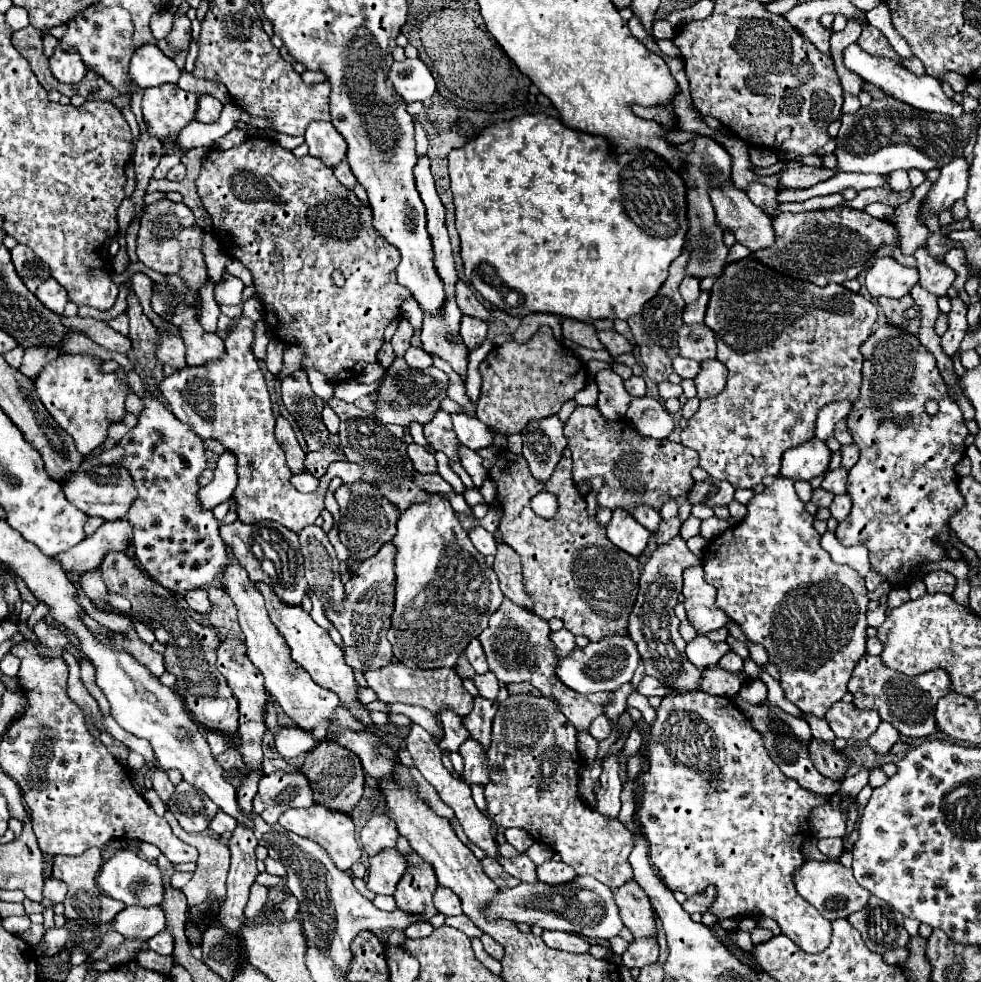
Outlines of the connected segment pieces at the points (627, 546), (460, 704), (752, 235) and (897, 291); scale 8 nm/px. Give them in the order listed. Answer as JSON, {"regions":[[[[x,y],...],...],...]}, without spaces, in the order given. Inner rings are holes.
{"regions":[[[[615,510],[611,522],[607,524],[607,538],[631,556],[639,556],[649,540],[651,532],[635,522],[635,518],[627,510]]],[[[391,662],[379,670],[367,670],[365,680],[371,690],[375,690],[381,702],[403,702],[403,704],[417,704],[431,712],[439,712],[439,708],[449,706],[459,716],[467,716],[473,708],[473,696],[463,688],[461,678],[455,674],[453,668],[437,668],[437,670],[421,670],[403,666],[403,662]]],[[[723,184],[711,190],[711,202],[723,230],[731,230],[739,244],[747,246],[751,252],[773,246],[775,230],[771,218],[763,214],[743,190],[733,184]]],[[[877,258],[867,272],[865,286],[873,298],[903,298],[919,282],[917,268],[905,268],[895,258]]]]}

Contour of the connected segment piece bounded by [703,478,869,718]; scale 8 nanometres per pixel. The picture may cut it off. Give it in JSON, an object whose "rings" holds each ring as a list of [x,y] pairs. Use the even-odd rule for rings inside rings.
{"rings":[[[777,478],[775,484],[767,486],[765,492],[757,494],[749,504],[747,504],[747,516],[743,522],[739,522],[737,526],[733,528],[727,528],[721,536],[713,538],[707,546],[707,554],[703,556],[703,570],[705,570],[705,580],[717,588],[717,606],[735,622],[739,622],[739,626],[743,628],[745,636],[757,644],[763,644],[767,654],[769,654],[769,662],[777,666],[781,678],[781,688],[783,688],[783,694],[789,702],[793,702],[795,706],[799,706],[801,712],[805,714],[813,714],[817,718],[825,718],[827,710],[839,702],[849,690],[847,690],[847,682],[851,680],[851,674],[853,674],[853,668],[857,666],[857,662],[867,654],[865,650],[865,642],[867,642],[867,620],[865,620],[865,612],[867,612],[867,604],[869,604],[869,598],[867,598],[867,588],[865,588],[865,580],[855,572],[851,570],[849,566],[841,566],[841,564],[835,564],[831,560],[831,556],[821,548],[819,540],[821,540],[821,534],[813,528],[813,516],[805,510],[805,504],[799,500],[799,496],[795,494],[795,488],[793,488],[793,480],[789,478]]]}

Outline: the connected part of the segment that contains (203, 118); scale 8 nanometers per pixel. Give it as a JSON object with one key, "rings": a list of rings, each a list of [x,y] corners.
{"rings":[[[203,94],[199,98],[199,110],[197,110],[197,120],[199,122],[205,122],[205,124],[211,124],[215,122],[219,116],[221,116],[221,110],[223,110],[223,104],[211,96],[211,94]]]}

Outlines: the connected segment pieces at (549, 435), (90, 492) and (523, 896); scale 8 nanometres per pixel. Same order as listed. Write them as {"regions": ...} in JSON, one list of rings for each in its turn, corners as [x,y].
{"regions":[[[[557,414],[535,420],[535,424],[527,424],[521,436],[523,456],[527,458],[531,474],[545,482],[553,474],[553,468],[561,460],[561,452],[567,446],[563,436],[563,422]]],[[[113,446],[111,450],[105,450],[99,456],[83,458],[83,470],[79,470],[79,474],[71,474],[67,482],[59,482],[63,494],[87,516],[99,516],[103,520],[123,518],[137,494],[129,472],[121,466],[121,460],[123,450],[119,446]]],[[[577,876],[573,882],[563,886],[549,886],[537,882],[537,884],[519,884],[509,890],[499,890],[499,894],[495,894],[487,910],[487,918],[493,920],[503,916],[513,922],[527,922],[531,926],[541,926],[545,930],[561,930],[579,936],[583,934],[587,938],[609,940],[618,936],[624,924],[615,912],[609,912],[607,908],[615,908],[611,888],[603,886],[599,880],[591,876]]]]}

